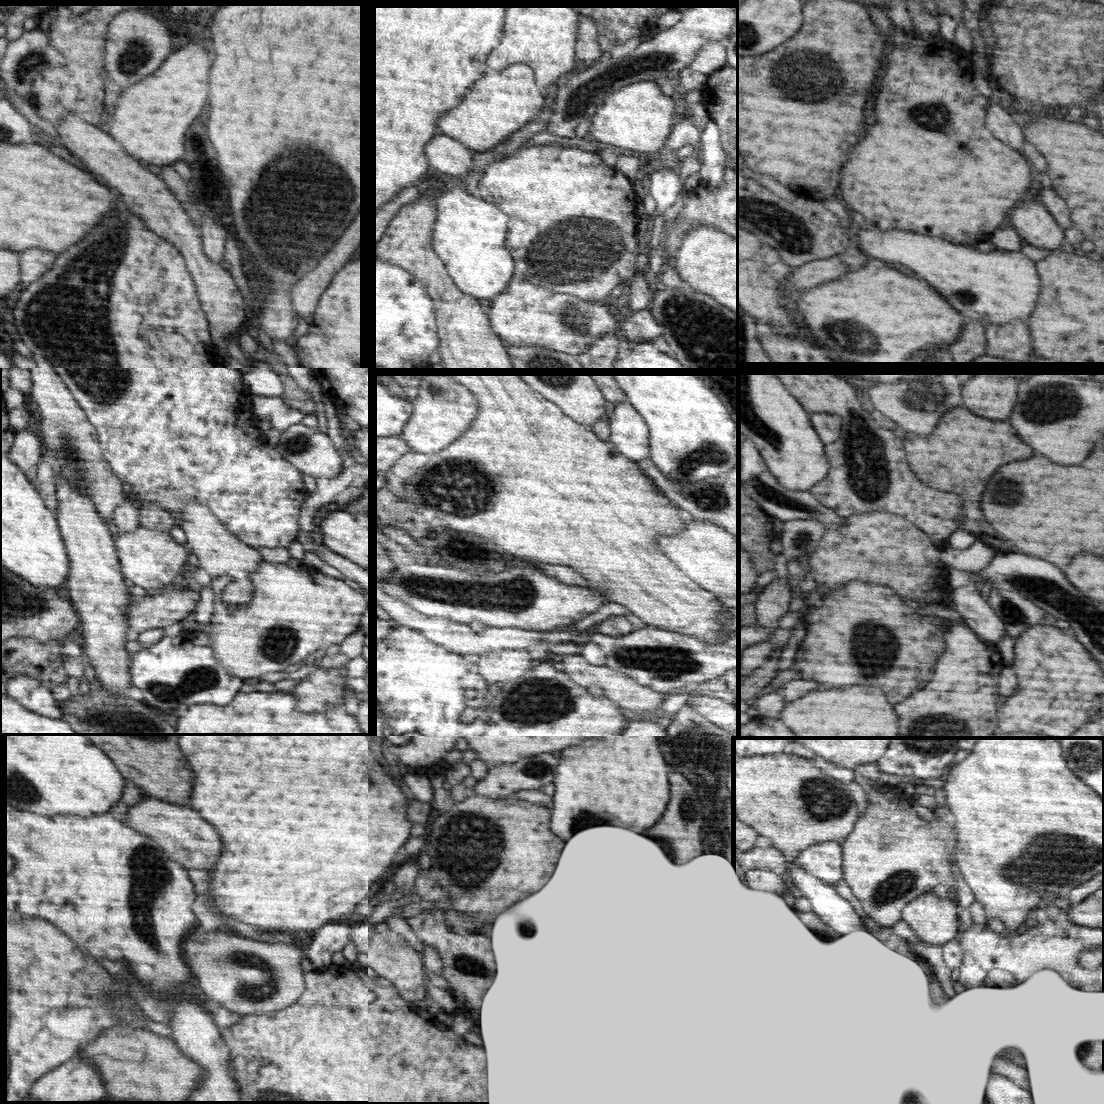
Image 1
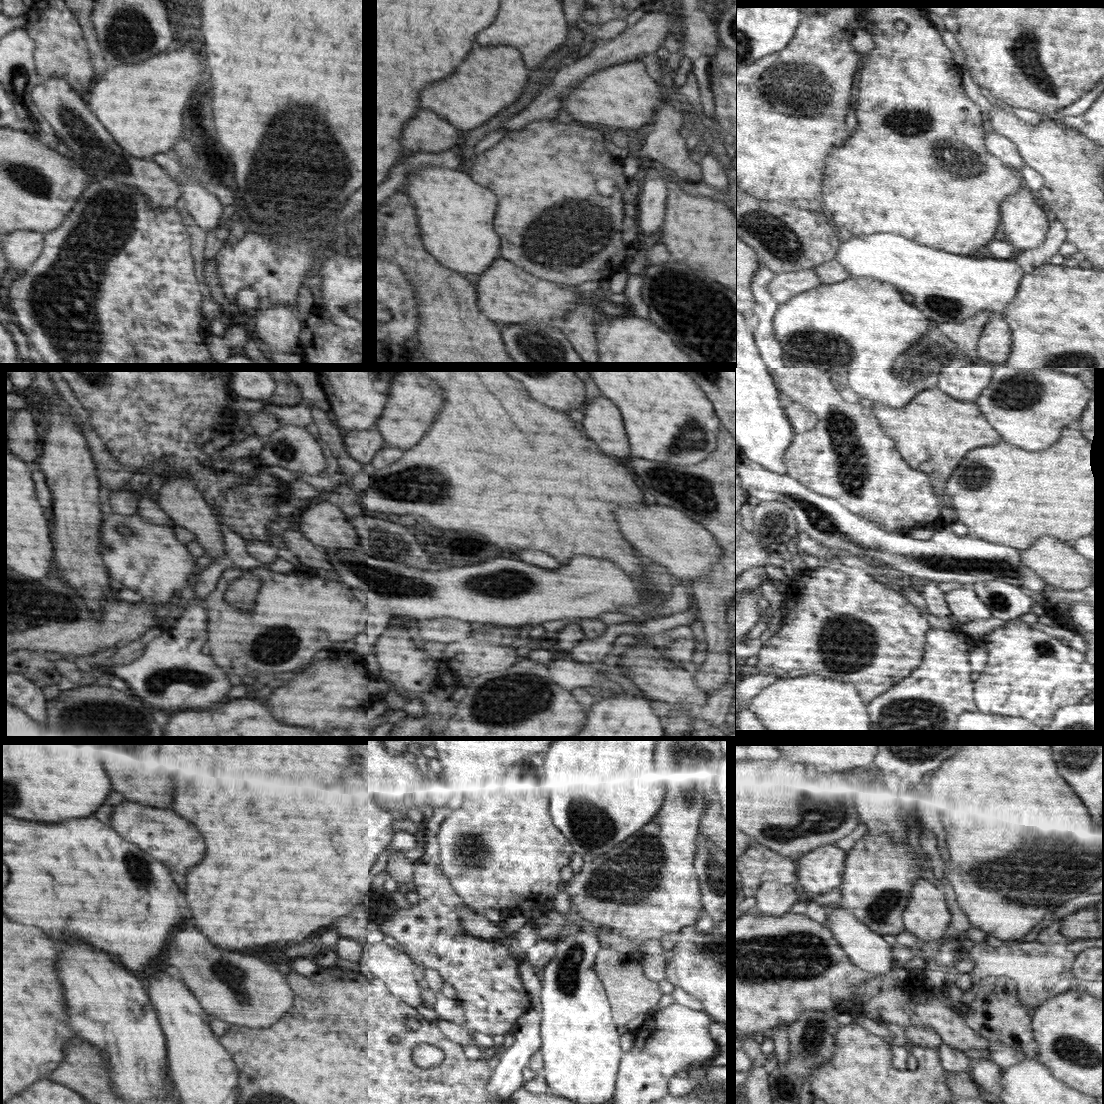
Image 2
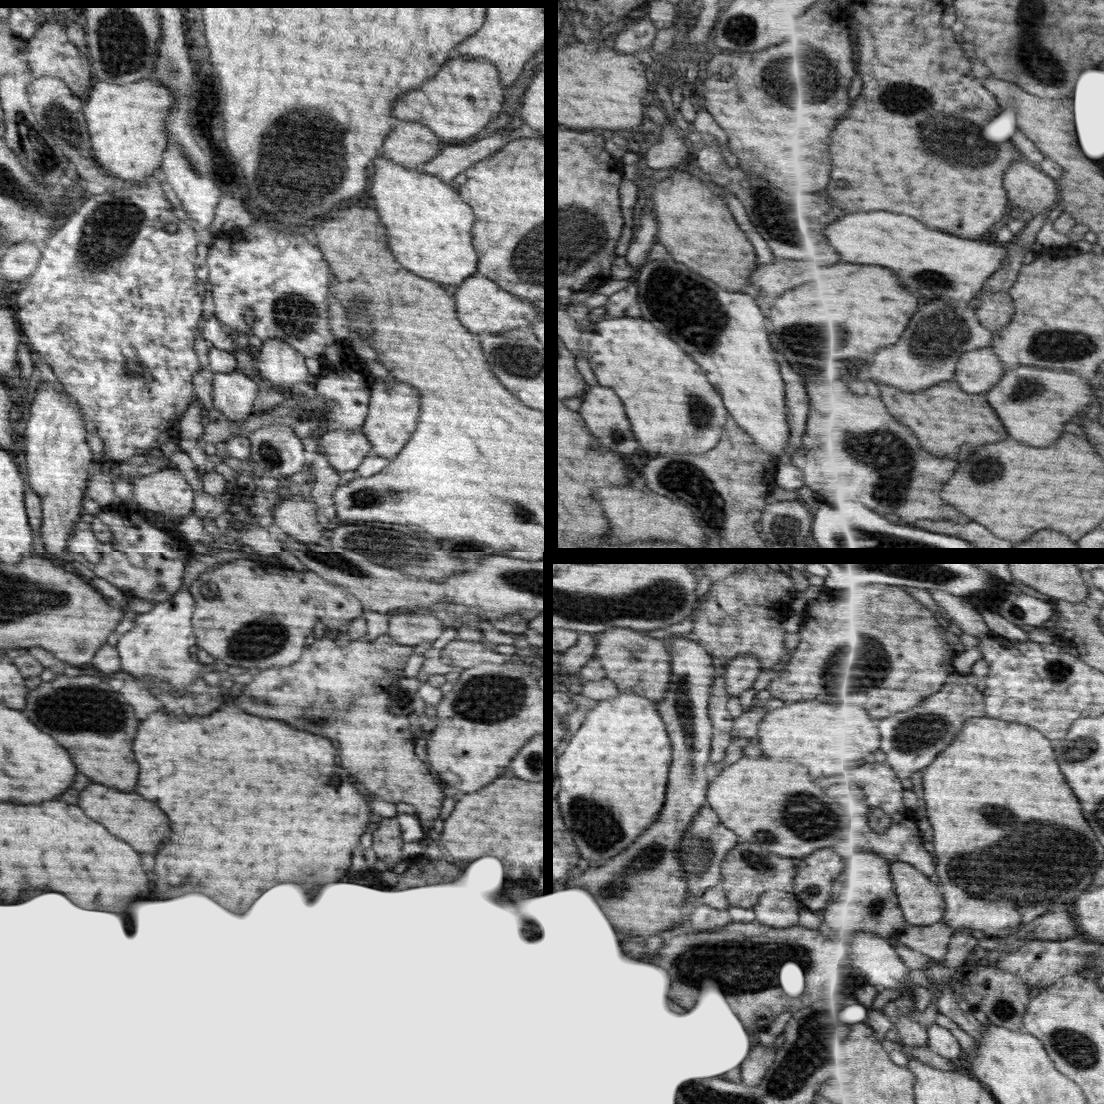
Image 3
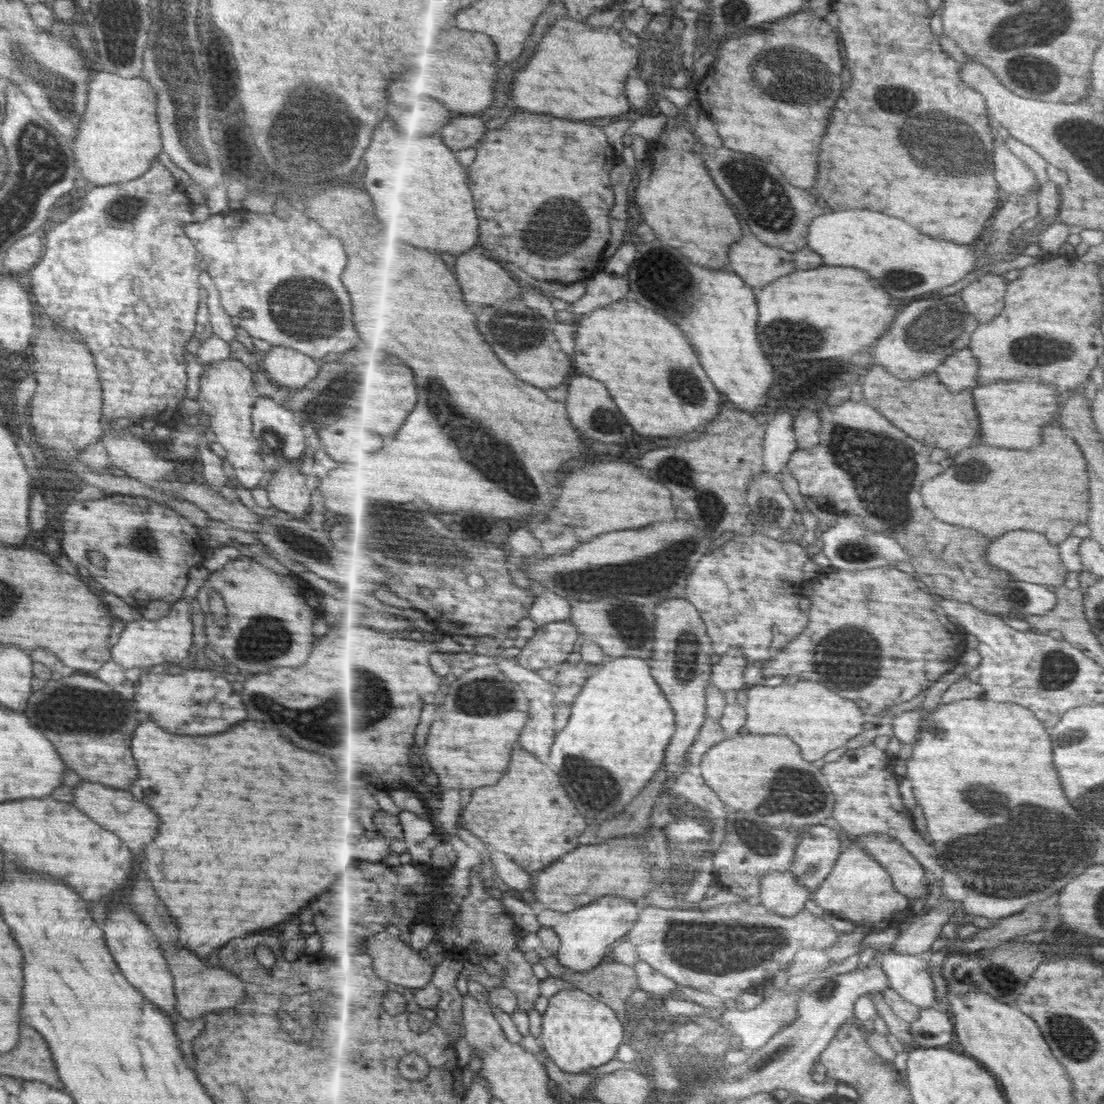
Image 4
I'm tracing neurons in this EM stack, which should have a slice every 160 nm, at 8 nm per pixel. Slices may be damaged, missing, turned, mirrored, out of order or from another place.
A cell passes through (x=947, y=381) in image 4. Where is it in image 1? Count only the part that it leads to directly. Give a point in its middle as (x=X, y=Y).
(x=993, y=394)

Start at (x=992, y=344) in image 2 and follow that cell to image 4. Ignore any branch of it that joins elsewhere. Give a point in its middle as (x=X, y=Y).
(x=985, y=299)

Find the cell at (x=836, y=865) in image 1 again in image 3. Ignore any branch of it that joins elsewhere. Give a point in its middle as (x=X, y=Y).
(x=812, y=886)

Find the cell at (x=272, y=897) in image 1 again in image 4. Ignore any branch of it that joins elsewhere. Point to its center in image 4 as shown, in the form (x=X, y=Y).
(x=253, y=828)

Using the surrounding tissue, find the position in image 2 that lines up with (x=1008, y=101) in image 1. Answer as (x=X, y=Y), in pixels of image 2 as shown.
(x=1001, y=114)

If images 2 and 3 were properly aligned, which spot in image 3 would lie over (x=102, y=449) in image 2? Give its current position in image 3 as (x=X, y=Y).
(x=92, y=459)

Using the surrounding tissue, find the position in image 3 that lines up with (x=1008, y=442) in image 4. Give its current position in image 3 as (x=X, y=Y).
(x=1012, y=439)

